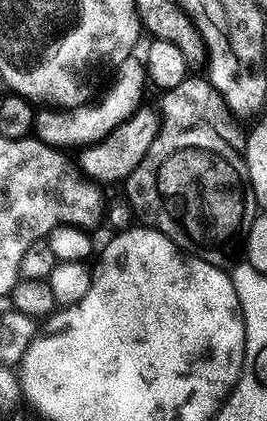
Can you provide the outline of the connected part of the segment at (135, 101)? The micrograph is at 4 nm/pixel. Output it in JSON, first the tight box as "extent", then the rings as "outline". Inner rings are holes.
{"extent":[34,56,146,148],"outline":[[[136,56],[128,58],[116,67],[115,77],[116,83],[108,91],[105,89],[99,97],[83,106],[74,106],[71,109],[62,108],[53,110],[54,112],[37,111],[34,116],[35,137],[53,148],[63,148],[62,146],[78,148],[91,145],[93,142],[100,142],[107,134],[114,132],[114,128],[118,128],[118,124],[122,124],[131,114],[141,109],[142,86],[146,84],[143,61]]]}

